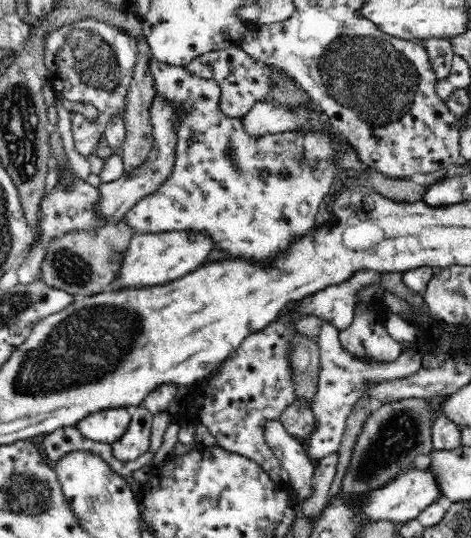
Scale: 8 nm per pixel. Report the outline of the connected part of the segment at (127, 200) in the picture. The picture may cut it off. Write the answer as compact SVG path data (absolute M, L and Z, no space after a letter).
M157 94L156 98L152 100L148 112L151 117L154 136L154 147L148 158L135 170L128 171L127 174L122 172L113 182L102 182L98 186L100 194L99 211L107 219L113 219L113 224L116 220L120 220L139 200L154 193L167 180L167 177L171 174L171 169L175 168L175 162L178 161L178 156L175 155L178 144L178 130L183 116L187 114L187 107L183 107L181 103L173 103L171 99L164 98L162 94Z

